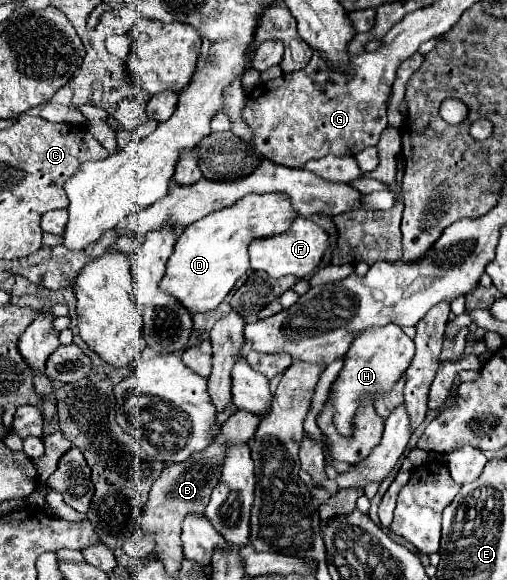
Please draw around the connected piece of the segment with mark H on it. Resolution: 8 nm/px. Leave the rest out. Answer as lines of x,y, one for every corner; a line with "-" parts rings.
389,323
385,327
371,327
357,333
349,351
343,359
343,369
339,371
335,383
331,385
329,403
333,407
333,425
339,435
353,435
355,413
365,399
377,401
381,395
389,393
393,385
405,375
415,355
413,339
403,333
401,327

